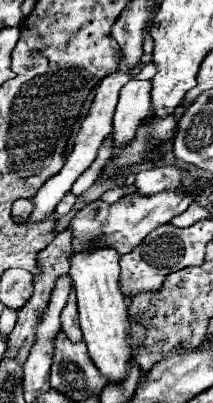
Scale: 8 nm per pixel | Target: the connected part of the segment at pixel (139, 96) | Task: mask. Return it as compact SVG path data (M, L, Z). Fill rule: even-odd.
M131 78L119 92L119 104L113 118L113 140L117 148L125 148L135 140L139 126L151 114L151 82Z

